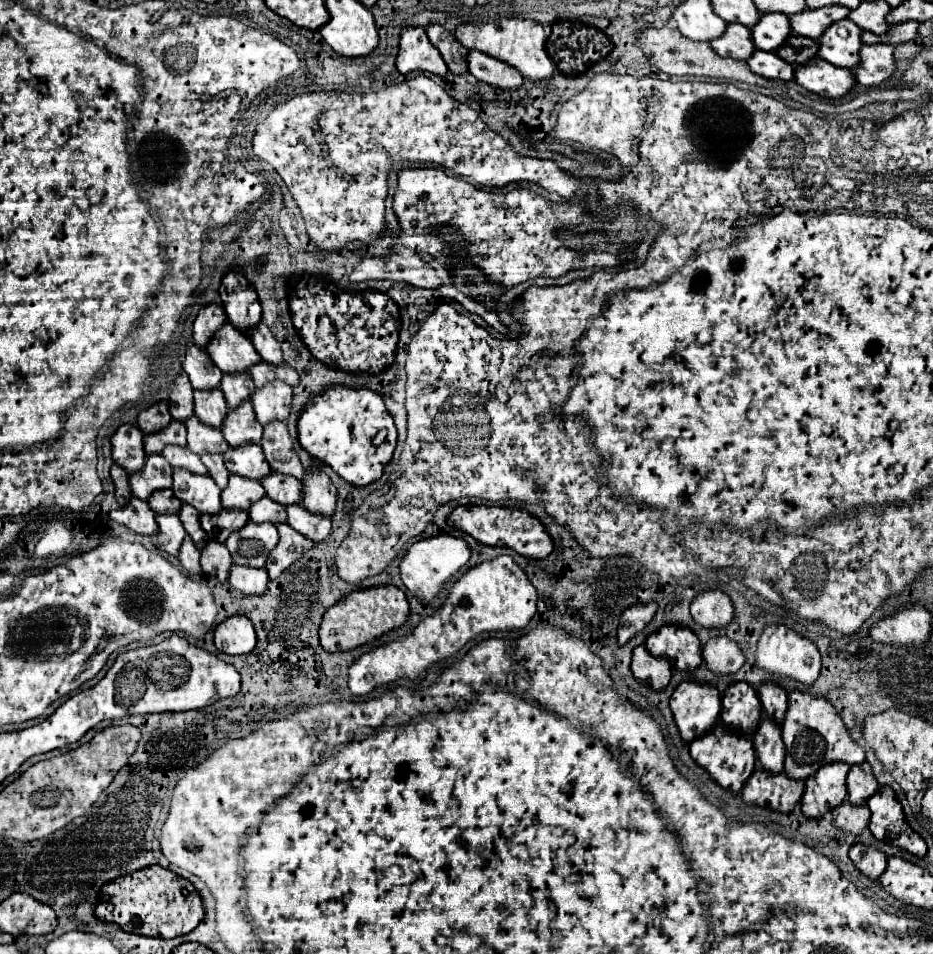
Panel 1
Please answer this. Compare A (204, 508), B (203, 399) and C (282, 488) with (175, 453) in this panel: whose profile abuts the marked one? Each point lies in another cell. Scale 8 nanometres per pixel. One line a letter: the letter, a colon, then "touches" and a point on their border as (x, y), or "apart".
A: touches (189, 471)
B: apart
C: apart

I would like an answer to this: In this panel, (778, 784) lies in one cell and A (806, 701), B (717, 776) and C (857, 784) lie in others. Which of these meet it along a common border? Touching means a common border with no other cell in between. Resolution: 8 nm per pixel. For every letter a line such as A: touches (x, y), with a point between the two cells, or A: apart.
A: touches (792, 779)
B: touches (747, 780)
C: apart

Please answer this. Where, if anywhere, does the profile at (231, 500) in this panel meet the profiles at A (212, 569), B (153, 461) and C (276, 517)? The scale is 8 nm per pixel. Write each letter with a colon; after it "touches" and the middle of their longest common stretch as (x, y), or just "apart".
A: apart
B: apart
C: touches (255, 501)

